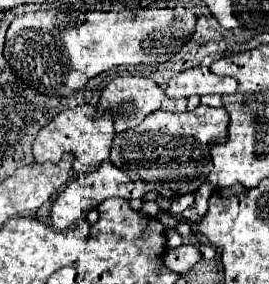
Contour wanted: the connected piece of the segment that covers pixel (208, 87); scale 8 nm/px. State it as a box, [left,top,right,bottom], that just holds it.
[167,67,238,97]

